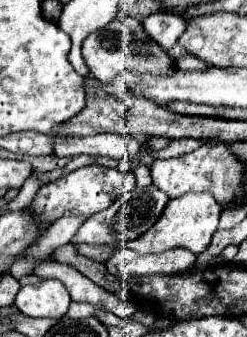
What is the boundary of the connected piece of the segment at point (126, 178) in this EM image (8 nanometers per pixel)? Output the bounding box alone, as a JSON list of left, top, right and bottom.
[31,166,135,222]

